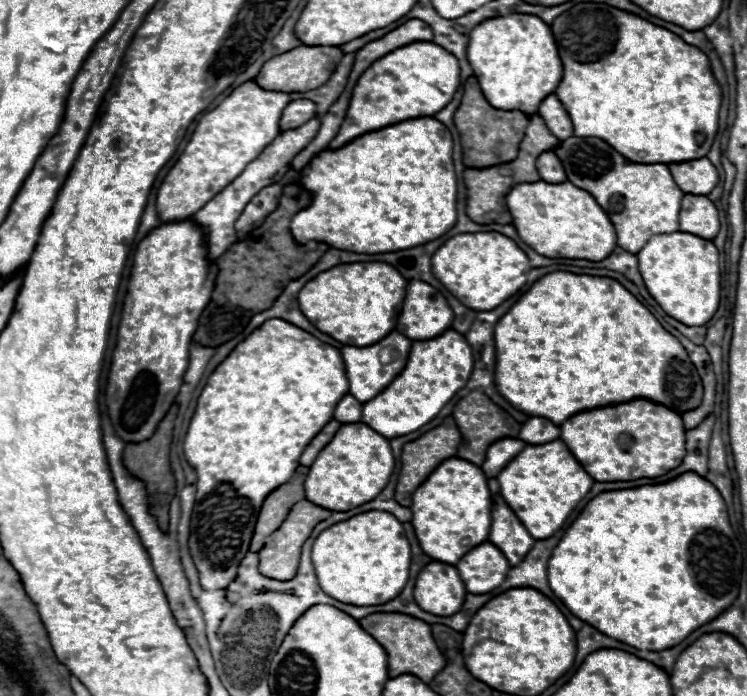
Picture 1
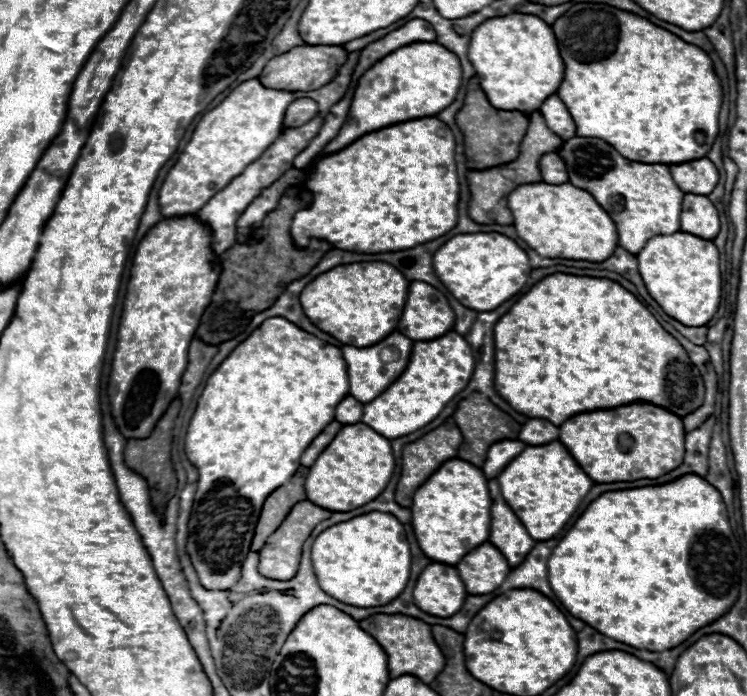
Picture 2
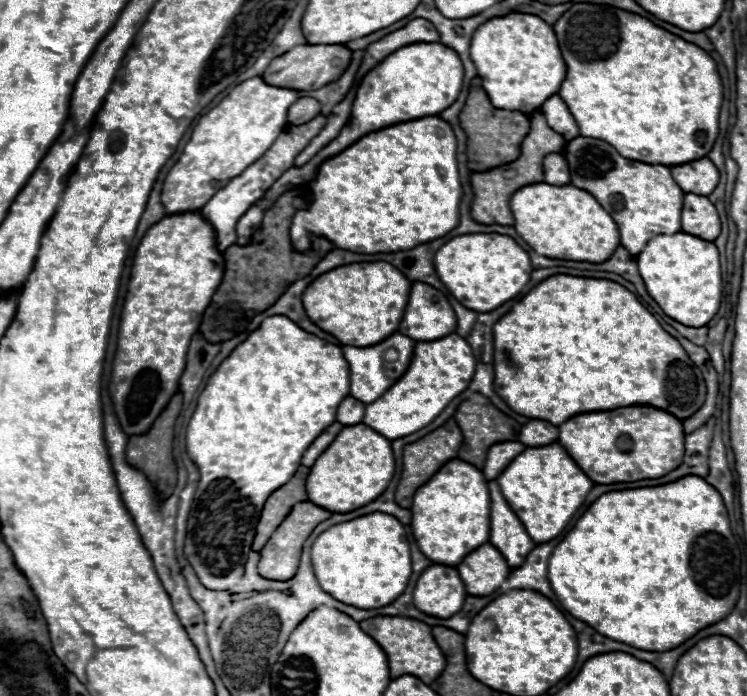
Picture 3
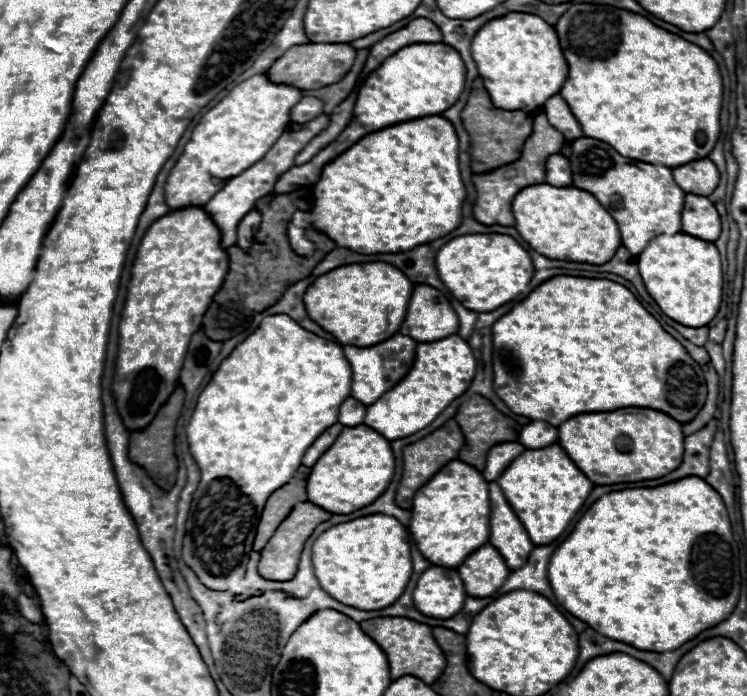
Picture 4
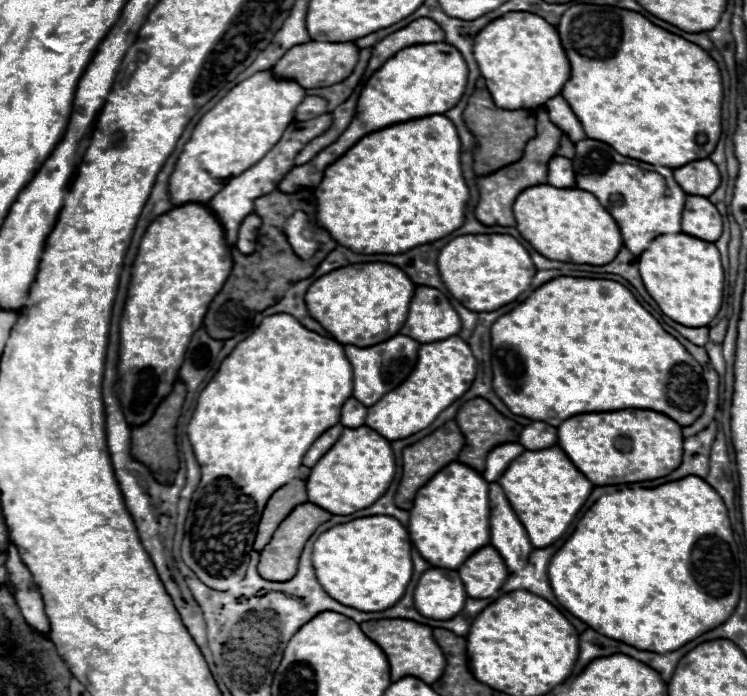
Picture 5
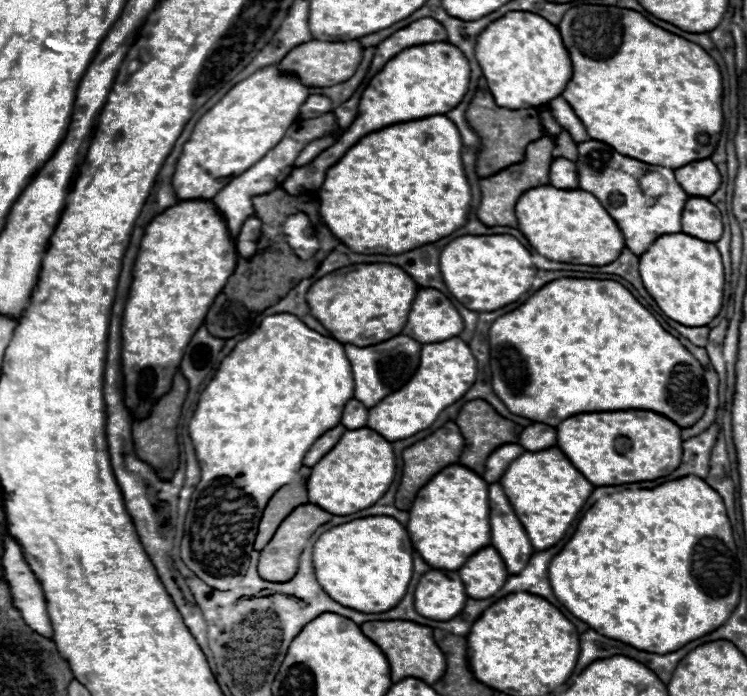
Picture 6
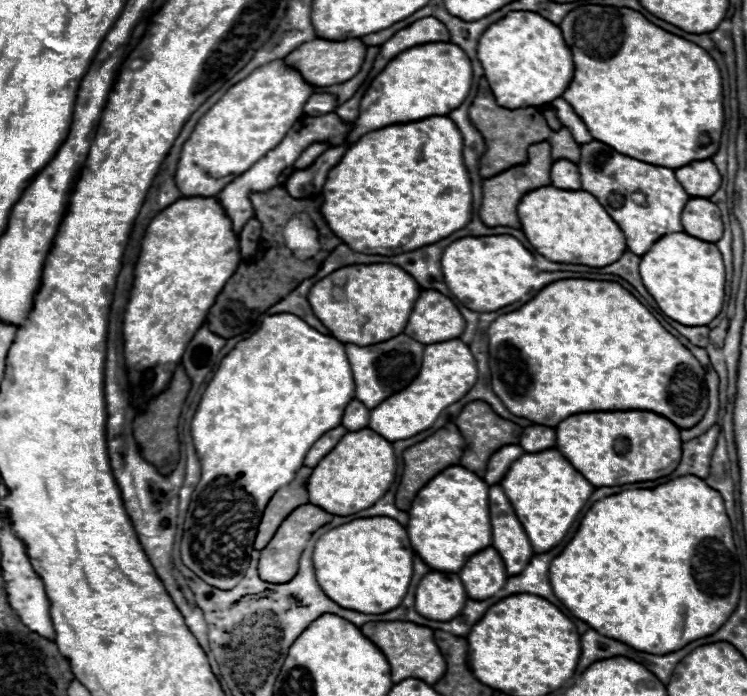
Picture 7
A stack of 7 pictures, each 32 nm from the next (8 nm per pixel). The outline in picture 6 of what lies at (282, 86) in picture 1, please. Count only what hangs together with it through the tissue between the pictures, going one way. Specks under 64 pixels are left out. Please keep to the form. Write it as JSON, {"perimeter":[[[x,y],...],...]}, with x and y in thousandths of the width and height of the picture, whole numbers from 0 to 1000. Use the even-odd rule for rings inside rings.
{"perimeter":[[[418,57],[410,63],[396,66],[396,72],[388,72],[378,86],[375,98],[386,103],[396,103],[410,124],[447,124],[461,115],[466,115],[477,101],[485,86],[485,63],[479,57],[466,57],[466,60],[431,60],[431,57]]]}

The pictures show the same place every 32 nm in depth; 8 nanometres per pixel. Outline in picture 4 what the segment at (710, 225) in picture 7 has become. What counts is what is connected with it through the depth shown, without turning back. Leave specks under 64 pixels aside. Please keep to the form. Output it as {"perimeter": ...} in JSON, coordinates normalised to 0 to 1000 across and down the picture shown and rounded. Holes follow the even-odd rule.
{"perimeter":[[[918,279],[913,302],[913,333],[948,348],[961,345],[967,333],[967,316],[959,296],[945,282]]]}

